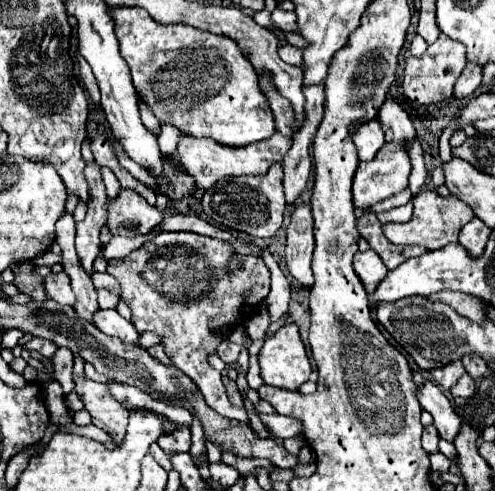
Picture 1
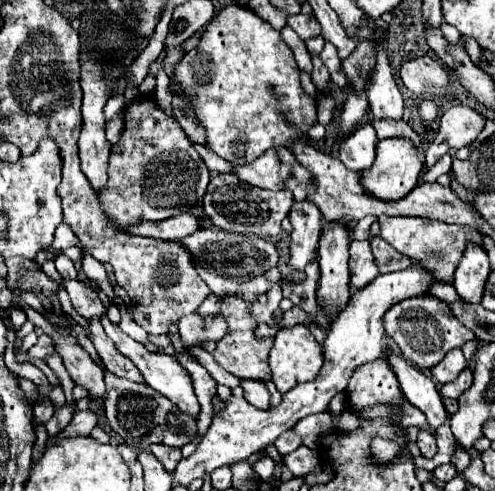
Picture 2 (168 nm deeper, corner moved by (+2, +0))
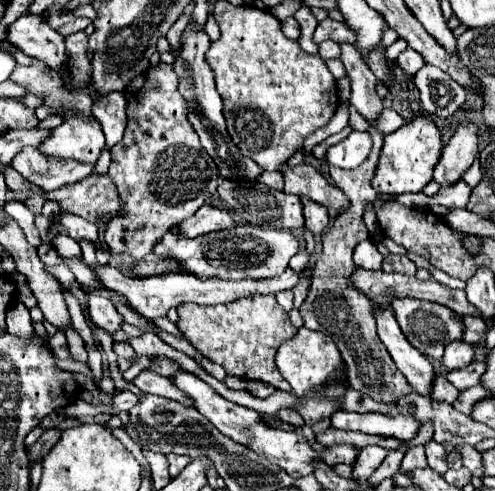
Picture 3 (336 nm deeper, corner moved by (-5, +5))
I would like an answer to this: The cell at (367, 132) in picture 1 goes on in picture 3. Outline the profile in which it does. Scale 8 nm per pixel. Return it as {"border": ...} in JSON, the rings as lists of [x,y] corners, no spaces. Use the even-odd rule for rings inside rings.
{"border":[[[352,131],[346,139],[332,145],[326,151],[326,159],[334,167],[354,169],[356,165],[364,163],[372,151],[372,139],[366,131]]]}

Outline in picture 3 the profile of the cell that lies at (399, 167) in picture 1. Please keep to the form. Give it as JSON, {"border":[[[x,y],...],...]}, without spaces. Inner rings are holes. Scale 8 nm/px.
{"border":[[[426,117],[412,119],[398,131],[384,137],[384,147],[372,179],[372,187],[378,193],[390,193],[390,195],[422,191],[422,187],[428,181],[432,181],[432,169],[440,157],[440,149],[442,149],[442,139],[436,125]]]}

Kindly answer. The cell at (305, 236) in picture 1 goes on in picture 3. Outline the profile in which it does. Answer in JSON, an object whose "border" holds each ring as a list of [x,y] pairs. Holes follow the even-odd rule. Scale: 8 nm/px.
{"border":[[[302,197],[302,205],[304,205],[304,227],[313,234],[322,234],[328,223],[330,223],[330,215],[328,209],[324,209],[324,205],[316,205],[314,201],[308,201],[308,197]]]}

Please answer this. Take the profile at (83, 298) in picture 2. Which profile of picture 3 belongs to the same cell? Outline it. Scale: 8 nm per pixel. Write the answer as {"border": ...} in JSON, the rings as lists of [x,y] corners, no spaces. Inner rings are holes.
{"border":[[[88,291],[88,313],[90,313],[92,321],[94,321],[98,327],[106,329],[108,333],[114,333],[116,329],[120,329],[122,315],[116,311],[116,307],[112,305],[110,299]]]}

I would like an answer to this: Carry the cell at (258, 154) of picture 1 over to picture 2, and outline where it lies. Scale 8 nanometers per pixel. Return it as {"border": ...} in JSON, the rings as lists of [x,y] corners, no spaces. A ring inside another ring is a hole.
{"border":[[[271,148],[257,162],[237,166],[235,176],[257,188],[273,192],[289,190],[297,202],[307,200],[309,190],[313,190],[313,174],[287,148]]]}

